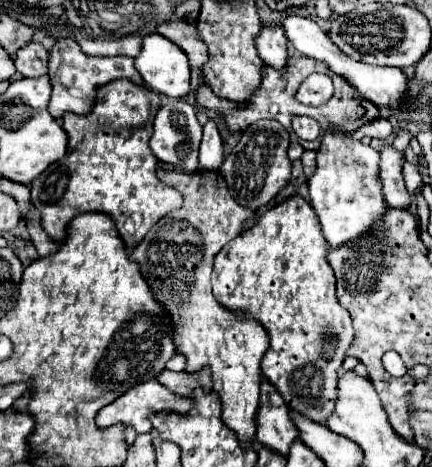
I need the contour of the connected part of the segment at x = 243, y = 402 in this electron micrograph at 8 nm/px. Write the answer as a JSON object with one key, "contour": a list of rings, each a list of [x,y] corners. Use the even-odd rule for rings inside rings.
{"contour":[[[202,172],[202,174],[184,174],[184,176],[158,176],[164,184],[176,188],[184,196],[184,204],[178,212],[168,214],[160,222],[152,226],[152,230],[146,234],[146,238],[130,252],[130,260],[138,262],[142,278],[150,284],[154,298],[166,308],[166,312],[176,318],[176,328],[182,324],[192,322],[192,346],[186,346],[186,350],[178,350],[186,358],[186,368],[184,372],[196,374],[202,368],[210,368],[212,374],[212,390],[220,396],[222,400],[222,422],[238,434],[240,445],[244,450],[252,446],[256,438],[256,412],[260,406],[260,382],[262,382],[262,372],[260,372],[260,362],[264,352],[268,350],[268,334],[260,328],[258,322],[250,318],[242,318],[238,314],[232,314],[218,306],[212,294],[210,286],[210,274],[212,274],[212,264],[214,256],[226,246],[232,238],[236,238],[242,232],[244,220],[254,216],[250,210],[242,210],[226,190],[226,182],[222,174],[218,172]]]}

